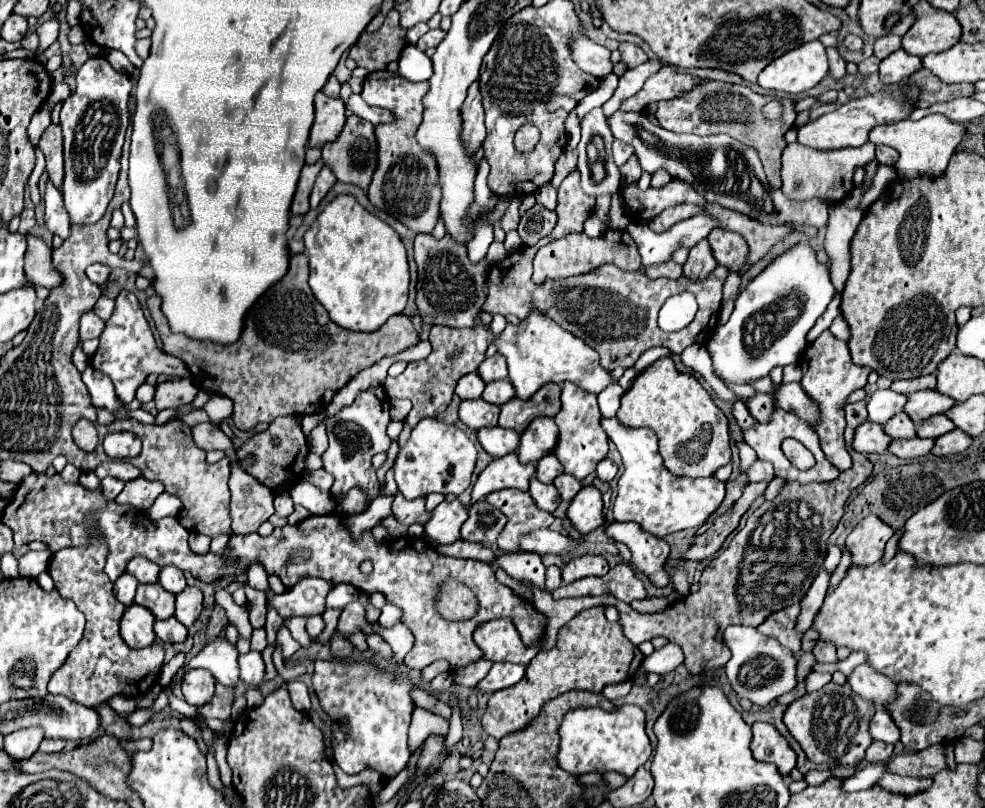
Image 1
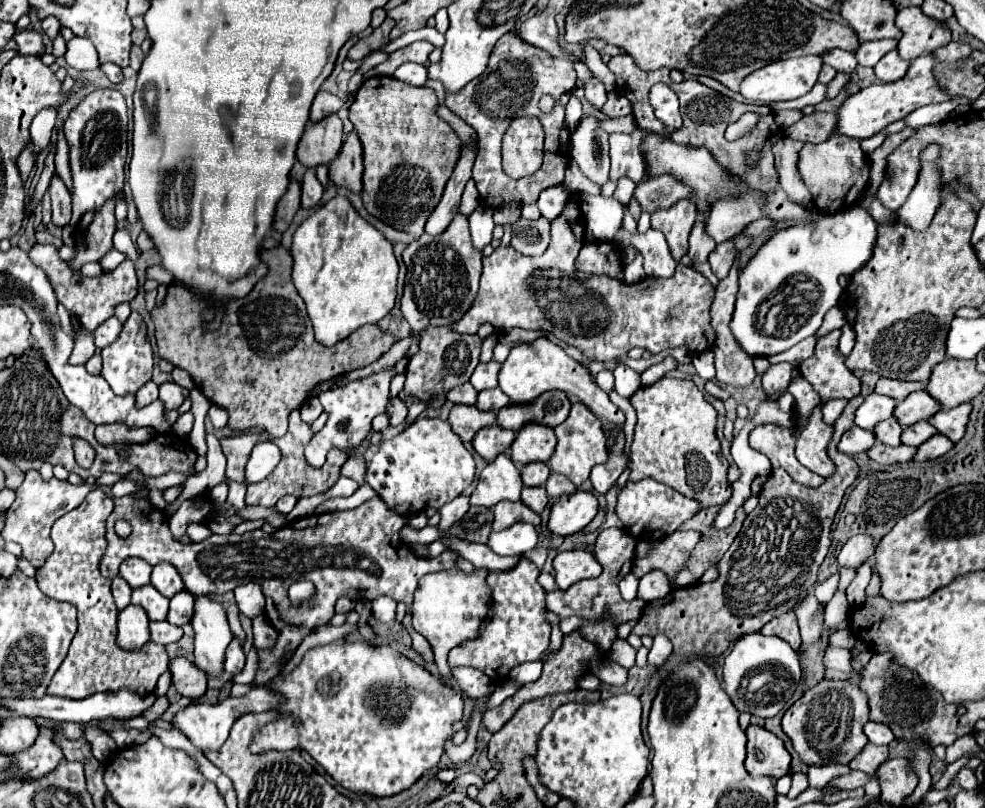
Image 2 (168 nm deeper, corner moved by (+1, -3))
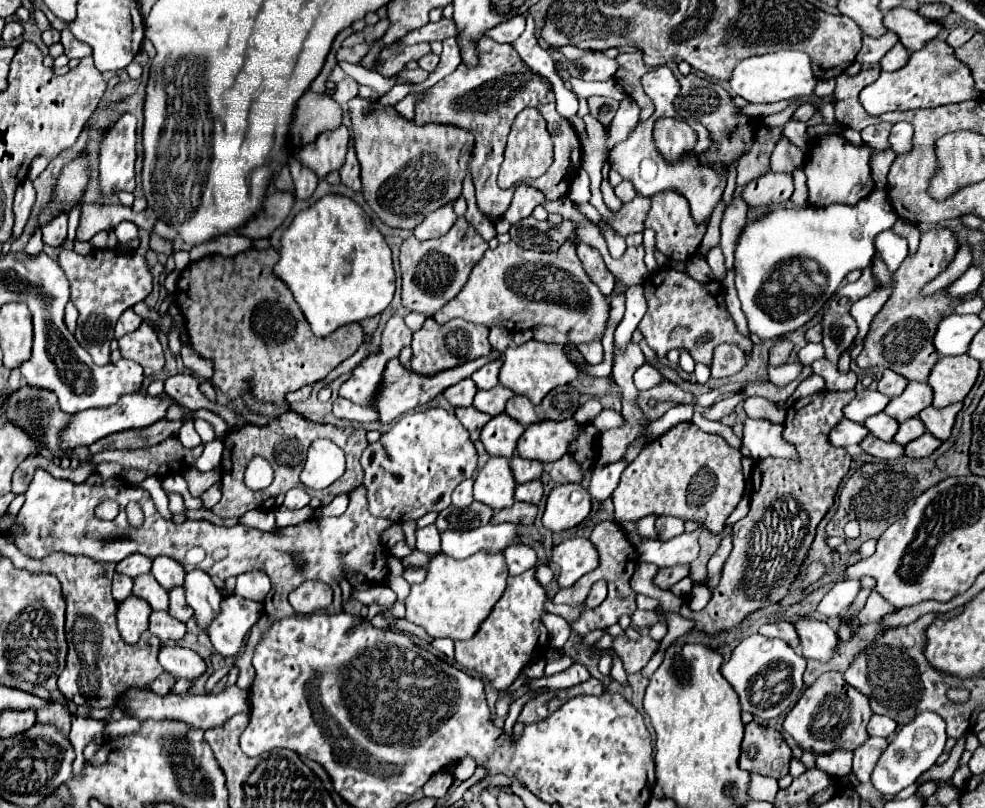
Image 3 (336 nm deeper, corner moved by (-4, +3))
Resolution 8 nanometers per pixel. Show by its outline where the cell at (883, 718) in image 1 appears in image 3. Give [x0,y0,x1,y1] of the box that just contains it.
[868,715,898,737]

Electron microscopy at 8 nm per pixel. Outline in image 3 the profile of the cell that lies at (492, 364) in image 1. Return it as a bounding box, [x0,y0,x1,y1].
[472,359,502,389]

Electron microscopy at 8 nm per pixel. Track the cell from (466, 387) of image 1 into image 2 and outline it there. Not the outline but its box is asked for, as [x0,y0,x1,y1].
[447,383,477,405]

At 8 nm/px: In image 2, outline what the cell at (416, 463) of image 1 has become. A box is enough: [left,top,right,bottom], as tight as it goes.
[365,417,475,515]

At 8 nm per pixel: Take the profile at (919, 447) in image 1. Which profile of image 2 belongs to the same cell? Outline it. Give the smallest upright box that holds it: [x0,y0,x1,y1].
[867,441,915,465]

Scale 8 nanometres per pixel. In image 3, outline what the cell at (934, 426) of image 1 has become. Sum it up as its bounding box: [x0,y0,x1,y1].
[894,417,926,445]

